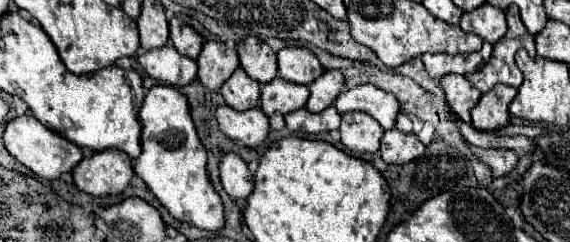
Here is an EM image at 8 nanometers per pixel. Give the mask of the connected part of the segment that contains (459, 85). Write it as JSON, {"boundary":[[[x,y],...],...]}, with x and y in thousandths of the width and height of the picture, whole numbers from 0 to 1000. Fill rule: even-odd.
{"boundary":[[[784,306],[781,322],[774,322],[774,355],[781,372],[788,446],[833,533],[826,504],[825,455],[840,421],[844,380],[833,355],[826,355],[826,339],[816,314],[802,306]]]}

